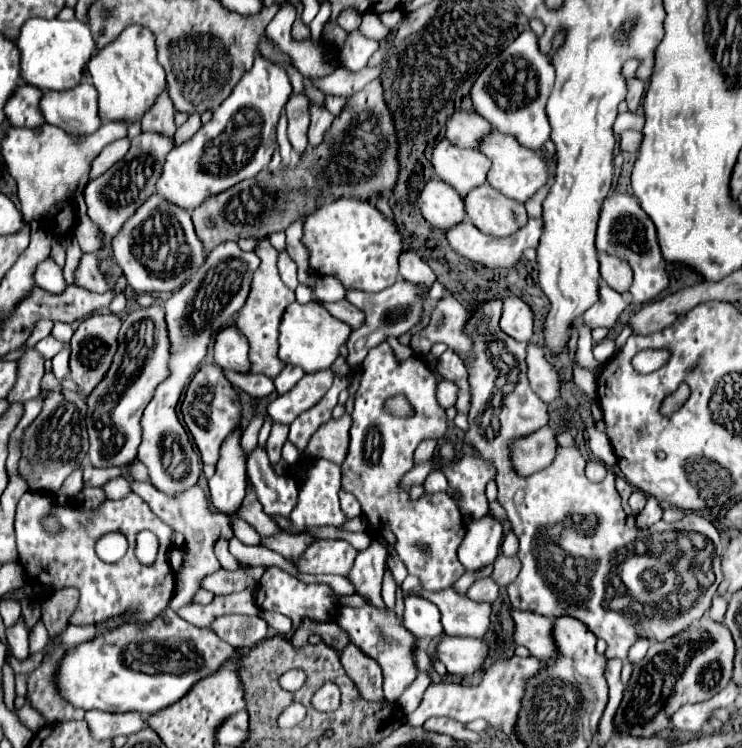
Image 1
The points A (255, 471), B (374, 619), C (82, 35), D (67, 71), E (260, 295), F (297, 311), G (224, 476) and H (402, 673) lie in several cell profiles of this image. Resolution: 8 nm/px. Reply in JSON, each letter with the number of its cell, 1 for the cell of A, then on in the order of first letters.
{"A":1,"B":2,"C":3,"D":3,"E":4,"F":5,"G":6,"H":2}

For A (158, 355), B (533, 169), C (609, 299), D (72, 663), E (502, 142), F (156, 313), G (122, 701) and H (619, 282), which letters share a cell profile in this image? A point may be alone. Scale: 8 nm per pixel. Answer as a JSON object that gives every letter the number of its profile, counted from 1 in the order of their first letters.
{"A":1,"B":2,"C":3,"D":4,"E":2,"F":1,"G":4,"H":5}

